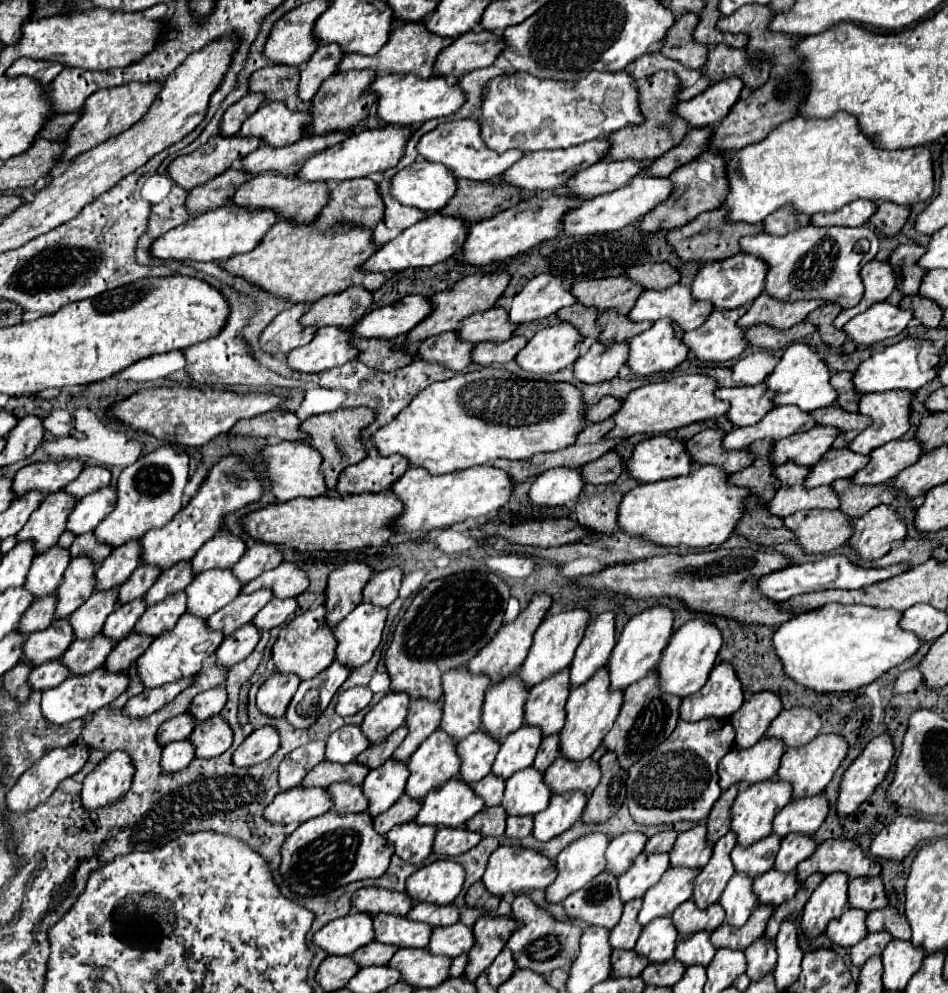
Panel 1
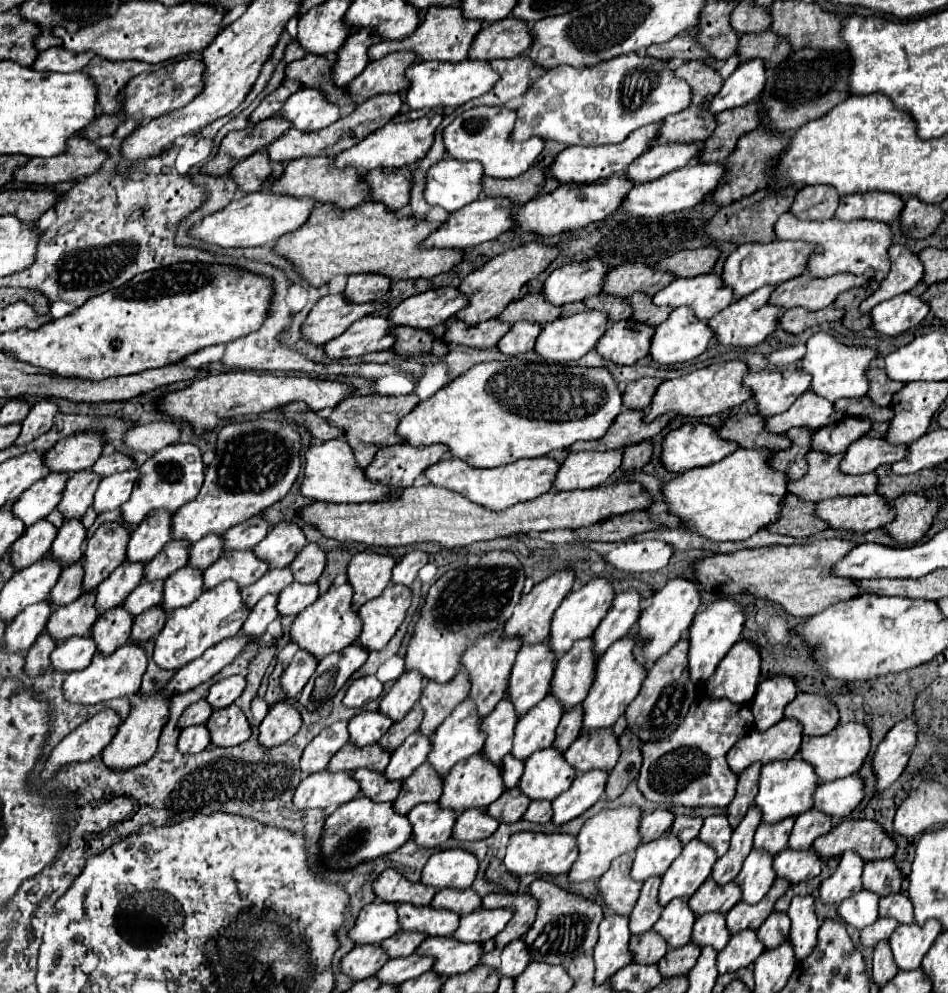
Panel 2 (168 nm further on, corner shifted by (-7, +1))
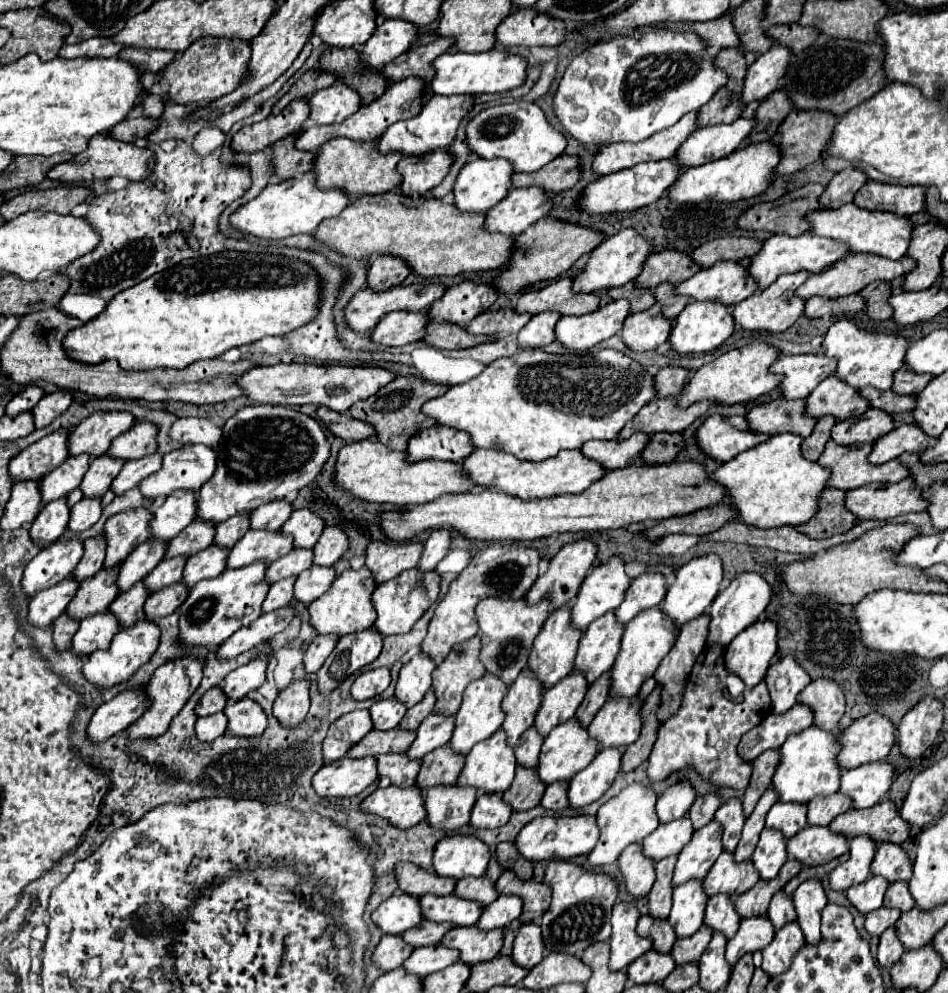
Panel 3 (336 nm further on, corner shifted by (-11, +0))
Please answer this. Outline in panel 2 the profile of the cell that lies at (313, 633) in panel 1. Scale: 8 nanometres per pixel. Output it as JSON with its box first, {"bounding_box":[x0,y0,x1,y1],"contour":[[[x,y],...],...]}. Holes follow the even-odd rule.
{"bounding_box":[290,583,358,661],"contour":[[[344,583],[338,589],[328,589],[324,595],[320,595],[310,607],[306,607],[290,629],[290,639],[302,649],[314,655],[316,661],[330,653],[340,653],[348,645],[352,645],[358,639],[358,613],[350,605],[352,589],[348,583]]]}

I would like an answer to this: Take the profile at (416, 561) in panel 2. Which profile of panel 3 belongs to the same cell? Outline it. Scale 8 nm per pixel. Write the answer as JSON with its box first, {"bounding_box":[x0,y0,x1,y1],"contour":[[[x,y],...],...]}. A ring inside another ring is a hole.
{"bounding_box":[418,528,452,570],"contour":[[[444,528],[434,530],[430,534],[430,538],[424,542],[424,552],[422,552],[422,558],[418,562],[418,568],[420,570],[432,570],[432,568],[436,568],[436,564],[448,554],[450,540],[452,540],[450,530],[444,530]]]}

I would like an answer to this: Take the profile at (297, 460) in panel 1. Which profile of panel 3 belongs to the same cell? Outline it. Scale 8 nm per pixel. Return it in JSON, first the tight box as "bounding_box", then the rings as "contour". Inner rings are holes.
{"bounding_box":[336,440,478,506],"contour":[[[360,440],[354,444],[346,444],[338,454],[336,482],[340,488],[368,502],[392,502],[412,506],[432,502],[442,494],[472,492],[478,486],[458,462],[442,462],[432,458],[406,462],[406,452],[390,450],[378,440]]]}

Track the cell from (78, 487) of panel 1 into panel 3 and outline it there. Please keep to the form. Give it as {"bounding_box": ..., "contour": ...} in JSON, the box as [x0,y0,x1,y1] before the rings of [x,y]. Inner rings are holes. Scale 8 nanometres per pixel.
{"bounding_box":[108,422,158,460],"contour":[[[136,422],[128,432],[120,434],[112,442],[108,454],[122,460],[134,460],[146,454],[154,454],[158,448],[156,434],[158,426],[154,422]]]}

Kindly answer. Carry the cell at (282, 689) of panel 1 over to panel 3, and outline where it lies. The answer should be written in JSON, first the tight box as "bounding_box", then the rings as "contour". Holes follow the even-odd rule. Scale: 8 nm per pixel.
{"bounding_box":[304,634,338,674],"contour":[[[326,634],[326,636],[316,636],[306,652],[304,652],[304,666],[306,666],[306,672],[308,674],[314,674],[322,668],[324,660],[330,656],[330,652],[336,648],[338,644],[338,636],[334,634]]]}

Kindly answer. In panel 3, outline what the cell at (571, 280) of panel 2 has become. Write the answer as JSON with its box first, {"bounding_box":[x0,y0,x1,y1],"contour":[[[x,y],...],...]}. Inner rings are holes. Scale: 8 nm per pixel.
{"bounding_box":[574,228,652,292],"contour":[[[626,228],[626,230],[606,238],[598,248],[592,250],[588,266],[574,280],[574,292],[598,292],[604,288],[624,286],[626,282],[634,280],[642,272],[642,266],[644,266],[646,258],[650,256],[650,252],[652,252],[652,242],[646,240],[644,236],[640,236],[638,230],[634,230],[634,228]]]}

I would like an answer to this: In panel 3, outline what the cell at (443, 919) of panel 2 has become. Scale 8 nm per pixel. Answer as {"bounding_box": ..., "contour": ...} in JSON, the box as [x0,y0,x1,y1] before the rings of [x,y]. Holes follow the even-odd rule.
{"bounding_box":[420,894,484,926],"contour":[[[426,894],[420,900],[422,900],[424,920],[454,922],[456,926],[474,926],[484,910],[480,902],[458,898],[456,894],[448,894],[448,896]]]}

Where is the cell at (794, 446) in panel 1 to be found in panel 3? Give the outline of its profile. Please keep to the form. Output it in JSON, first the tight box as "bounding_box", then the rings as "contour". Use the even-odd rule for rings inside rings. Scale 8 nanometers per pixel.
{"bounding_box":[832,408,894,444],"contour":[[[870,408],[858,418],[842,420],[832,430],[832,440],[838,444],[858,444],[876,442],[894,428],[894,418],[878,408]]]}

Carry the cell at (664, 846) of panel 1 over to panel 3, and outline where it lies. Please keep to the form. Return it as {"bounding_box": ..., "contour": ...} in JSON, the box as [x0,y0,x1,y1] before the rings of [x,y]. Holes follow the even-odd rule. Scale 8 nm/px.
{"bounding_box":[688,792,722,828],"contour":[[[708,792],[694,800],[694,804],[688,812],[688,818],[694,822],[694,828],[700,828],[714,818],[714,814],[720,806],[722,806],[722,796],[718,792]]]}

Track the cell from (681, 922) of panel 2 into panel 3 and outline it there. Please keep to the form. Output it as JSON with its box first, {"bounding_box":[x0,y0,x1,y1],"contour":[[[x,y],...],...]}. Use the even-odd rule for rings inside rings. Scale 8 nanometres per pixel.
{"bounding_box":[668,880,708,938],"contour":[[[690,880],[674,888],[674,904],[668,920],[680,938],[692,936],[702,926],[706,902],[708,894],[702,888],[702,880]]]}

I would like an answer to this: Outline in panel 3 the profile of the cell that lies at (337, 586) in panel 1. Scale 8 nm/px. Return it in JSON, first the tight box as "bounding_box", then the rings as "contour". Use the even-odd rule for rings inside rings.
{"bounding_box":[366,540,422,584],"contour":[[[374,540],[366,550],[366,566],[372,570],[376,584],[388,582],[402,570],[414,568],[422,556],[422,542],[382,542]]]}

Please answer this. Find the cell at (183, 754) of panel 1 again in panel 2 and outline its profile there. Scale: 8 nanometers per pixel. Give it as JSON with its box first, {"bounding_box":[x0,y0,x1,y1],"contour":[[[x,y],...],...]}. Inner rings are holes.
{"bounding_box":[178,725,210,755],"contour":[[[192,725],[190,729],[184,729],[178,739],[178,751],[186,755],[196,755],[204,751],[210,745],[210,733],[206,725]]]}

